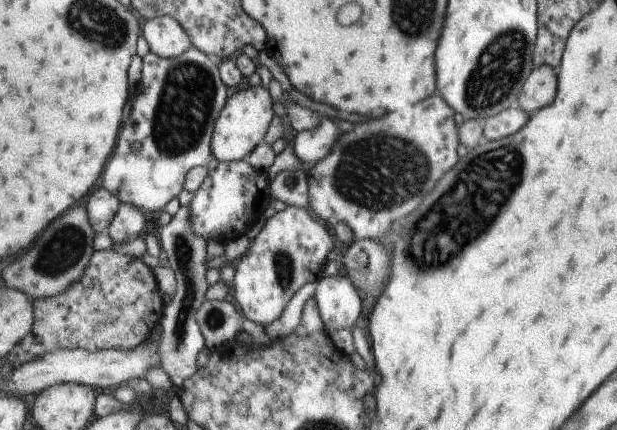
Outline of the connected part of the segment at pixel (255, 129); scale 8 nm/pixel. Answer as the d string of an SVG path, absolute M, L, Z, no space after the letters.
M244 85L241 90L230 96L225 108L222 109L214 129L212 151L214 158L224 162L247 159L250 153L266 139L267 132L275 117L275 99L267 87Z

